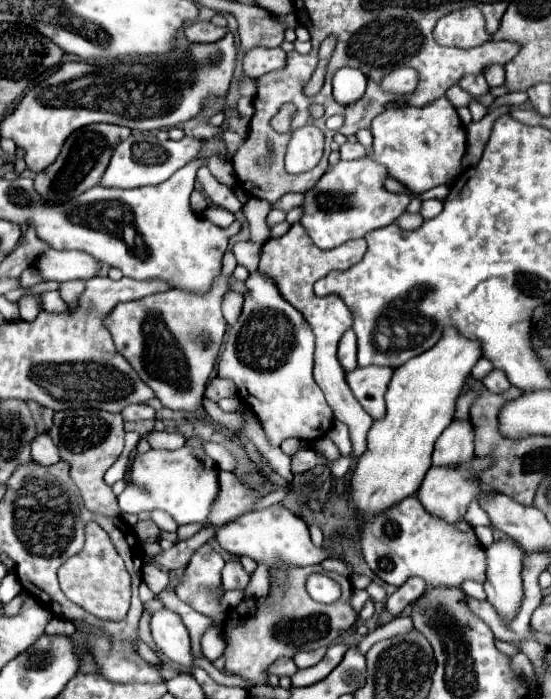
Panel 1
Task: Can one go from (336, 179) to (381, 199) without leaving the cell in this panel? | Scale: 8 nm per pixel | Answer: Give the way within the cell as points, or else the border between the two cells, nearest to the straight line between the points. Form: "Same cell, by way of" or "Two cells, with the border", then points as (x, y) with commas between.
Same cell, by way of (351, 201)

